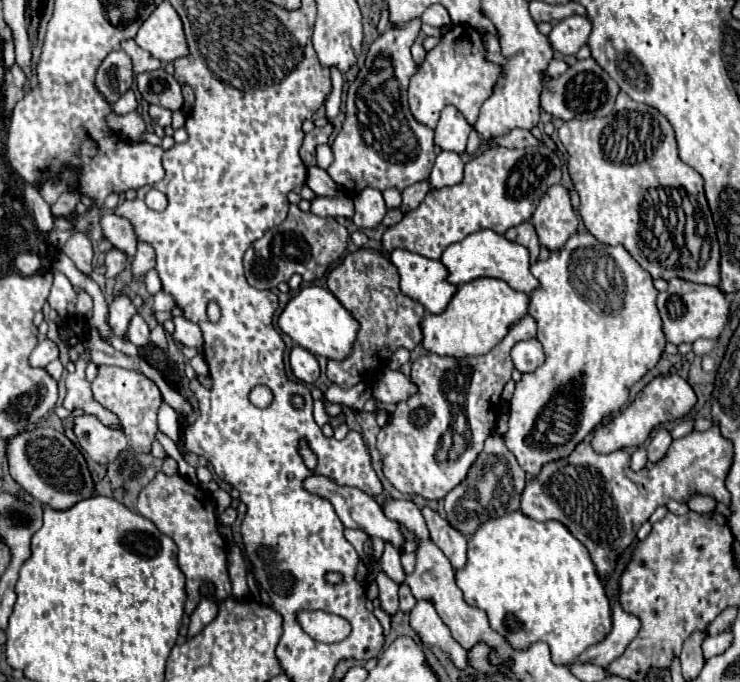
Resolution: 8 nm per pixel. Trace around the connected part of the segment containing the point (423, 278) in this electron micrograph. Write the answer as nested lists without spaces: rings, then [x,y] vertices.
[[[394,250],[390,256],[400,274],[400,290],[420,302],[426,312],[442,314],[456,294],[456,286],[446,282],[448,270],[440,260],[430,260],[406,250]]]

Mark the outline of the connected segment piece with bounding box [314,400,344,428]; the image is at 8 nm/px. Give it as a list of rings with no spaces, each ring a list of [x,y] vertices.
[[[316,400],[316,402],[314,402],[314,420],[316,420],[316,424],[318,424],[318,426],[324,426],[324,424],[332,424],[332,426],[336,428],[340,422],[344,422],[344,416],[338,416],[338,418],[330,418],[330,416],[324,412],[323,402]]]

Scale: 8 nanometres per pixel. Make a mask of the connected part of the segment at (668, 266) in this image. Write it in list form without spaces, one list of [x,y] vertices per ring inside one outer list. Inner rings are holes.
[[[620,92],[618,94],[618,100],[616,100],[616,106],[614,106],[614,110],[612,110],[610,116],[606,116],[606,118],[592,118],[592,120],[570,120],[570,122],[564,122],[558,128],[558,134],[560,134],[560,140],[562,140],[564,148],[568,150],[568,172],[570,172],[572,184],[576,186],[578,196],[580,196],[578,214],[582,218],[586,230],[592,236],[596,236],[604,244],[612,244],[612,246],[614,244],[622,244],[632,254],[632,258],[644,270],[648,270],[652,274],[652,278],[670,280],[670,278],[678,276],[678,278],[684,278],[684,280],[690,280],[690,282],[698,282],[698,284],[712,284],[712,286],[718,286],[720,284],[720,244],[718,244],[718,238],[716,238],[716,226],[714,226],[714,220],[712,220],[708,202],[704,198],[702,176],[694,168],[690,168],[688,164],[684,164],[680,160],[678,148],[676,148],[674,130],[672,130],[670,122],[658,110],[654,110],[654,108],[650,108],[646,104],[638,104],[628,94]]]

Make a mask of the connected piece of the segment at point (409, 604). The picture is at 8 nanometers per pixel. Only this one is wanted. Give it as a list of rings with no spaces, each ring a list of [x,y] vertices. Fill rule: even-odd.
[[[402,584],[402,586],[400,586],[400,610],[402,610],[402,612],[410,612],[410,610],[414,608],[414,604],[416,604],[416,598],[412,596],[410,588]]]

